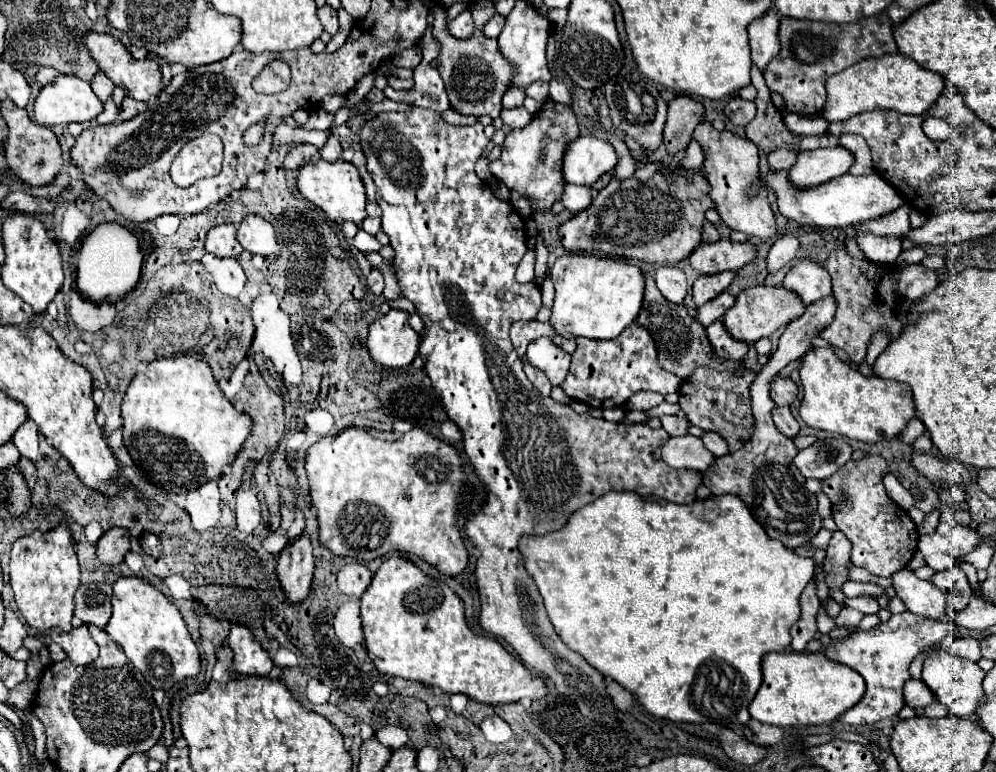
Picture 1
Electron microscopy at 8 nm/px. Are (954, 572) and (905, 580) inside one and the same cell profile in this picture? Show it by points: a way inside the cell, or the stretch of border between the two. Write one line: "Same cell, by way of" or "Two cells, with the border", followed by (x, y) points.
Two cells, with the border (931, 580), (937, 586), (937, 589), (939, 589), (941, 593), (945, 594), (949, 617)

